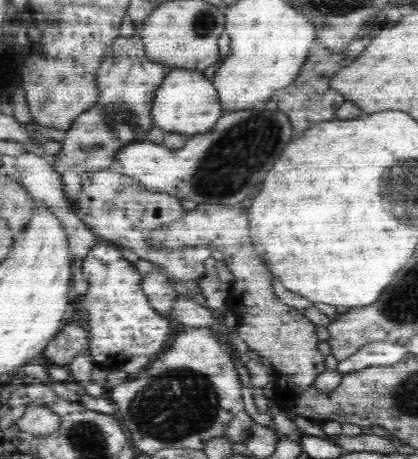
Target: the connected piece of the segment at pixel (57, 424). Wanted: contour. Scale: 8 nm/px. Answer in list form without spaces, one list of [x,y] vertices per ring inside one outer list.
[[[36,400],[28,403],[27,411],[18,421],[18,427],[34,436],[46,436],[61,427],[61,420],[57,413],[49,411],[42,401]]]

